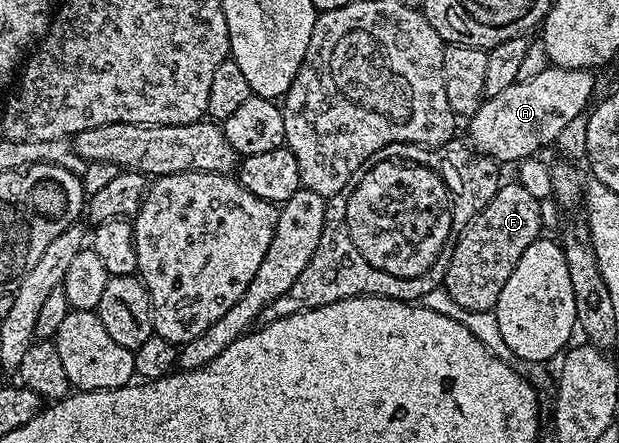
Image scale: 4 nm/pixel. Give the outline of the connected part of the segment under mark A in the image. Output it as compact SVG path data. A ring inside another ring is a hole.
M545 68L530 78L514 81L512 87L504 87L500 95L483 100L468 121L473 148L499 163L519 163L541 154L545 145L552 144L578 116L581 118L587 112L595 74L589 69Z

